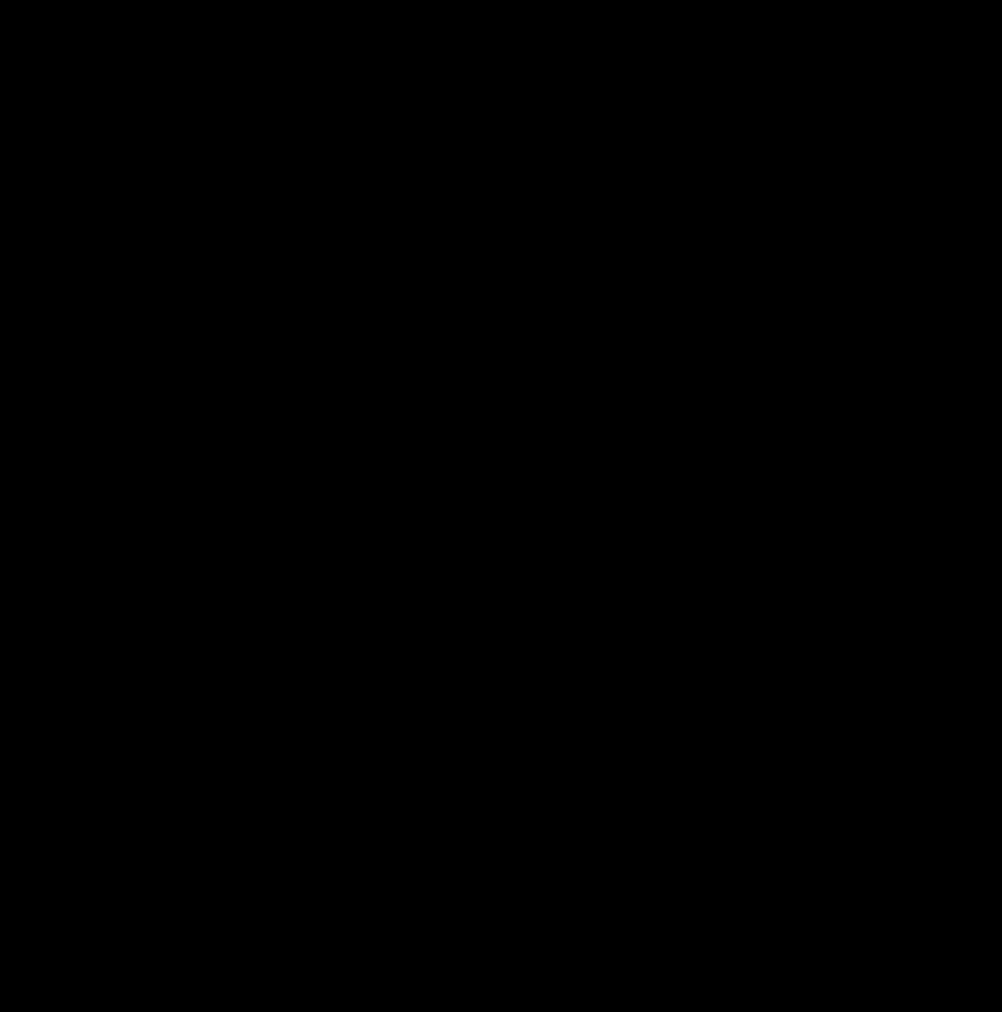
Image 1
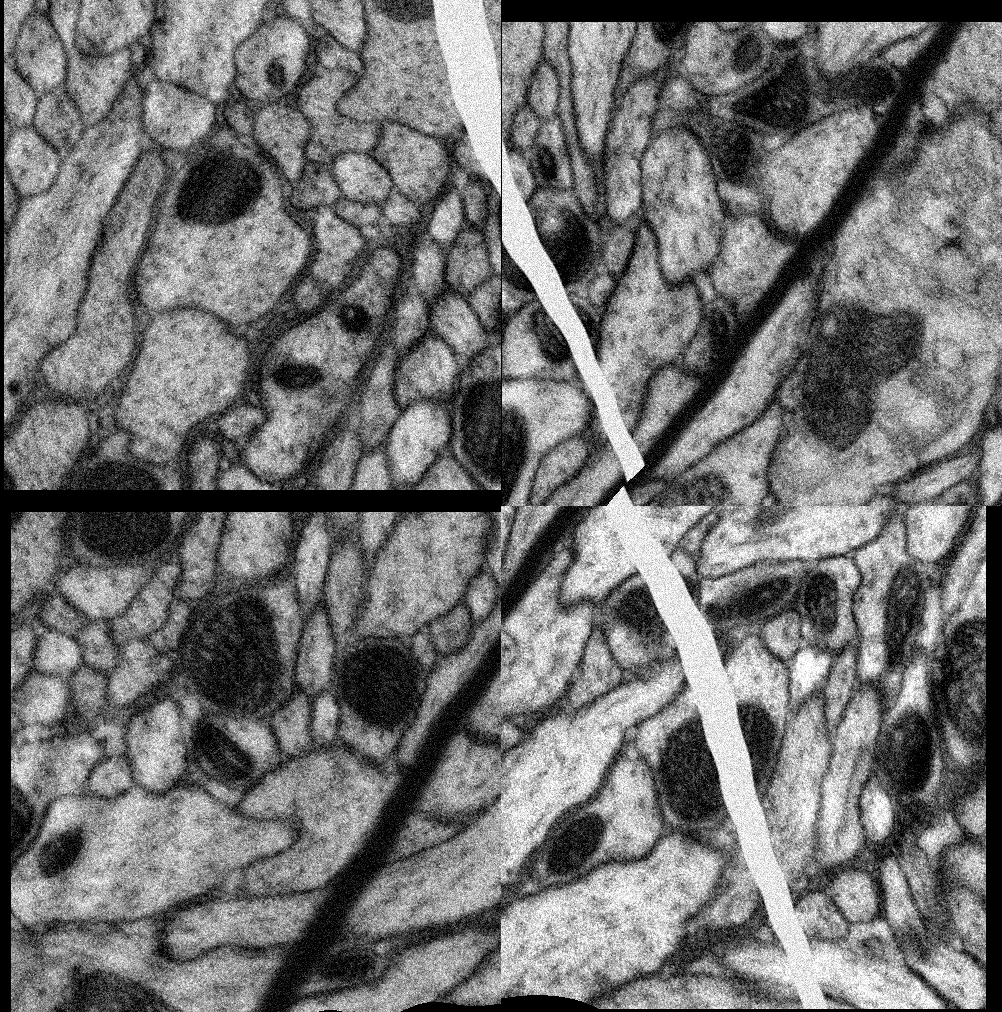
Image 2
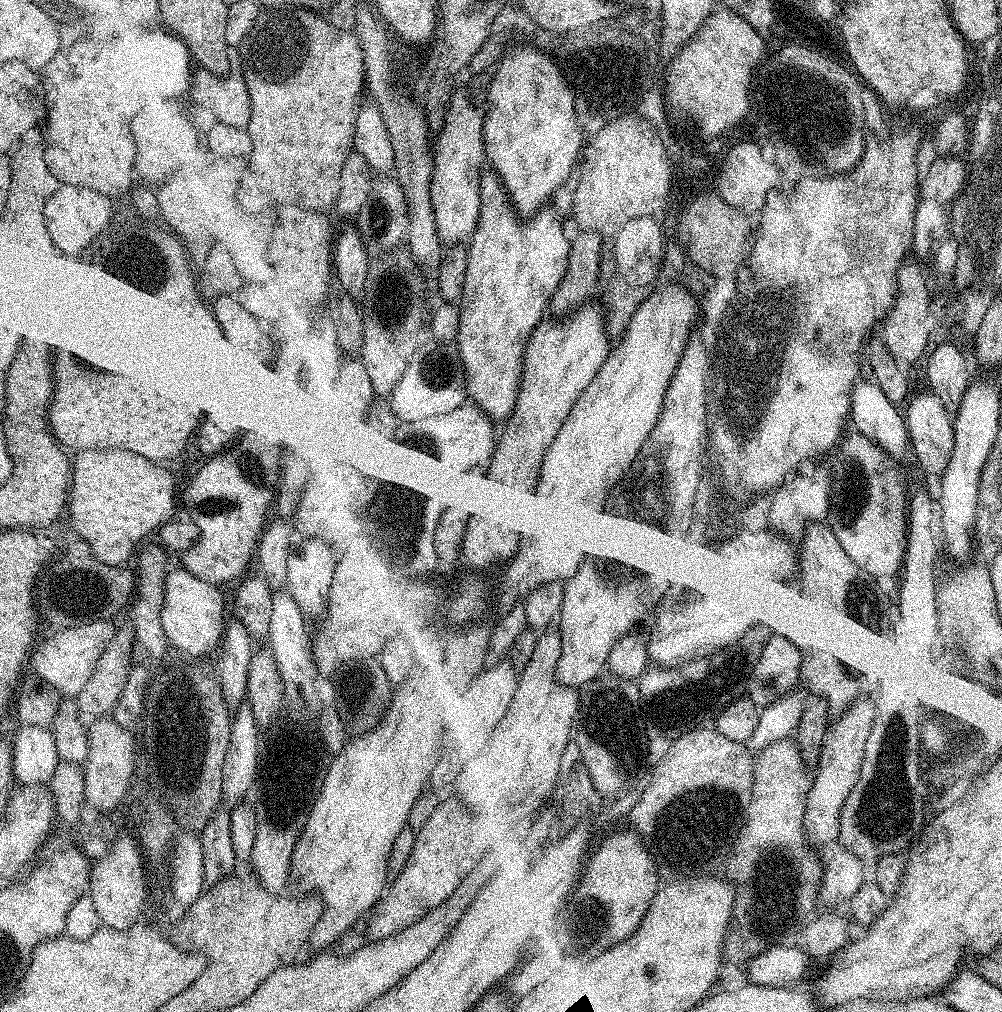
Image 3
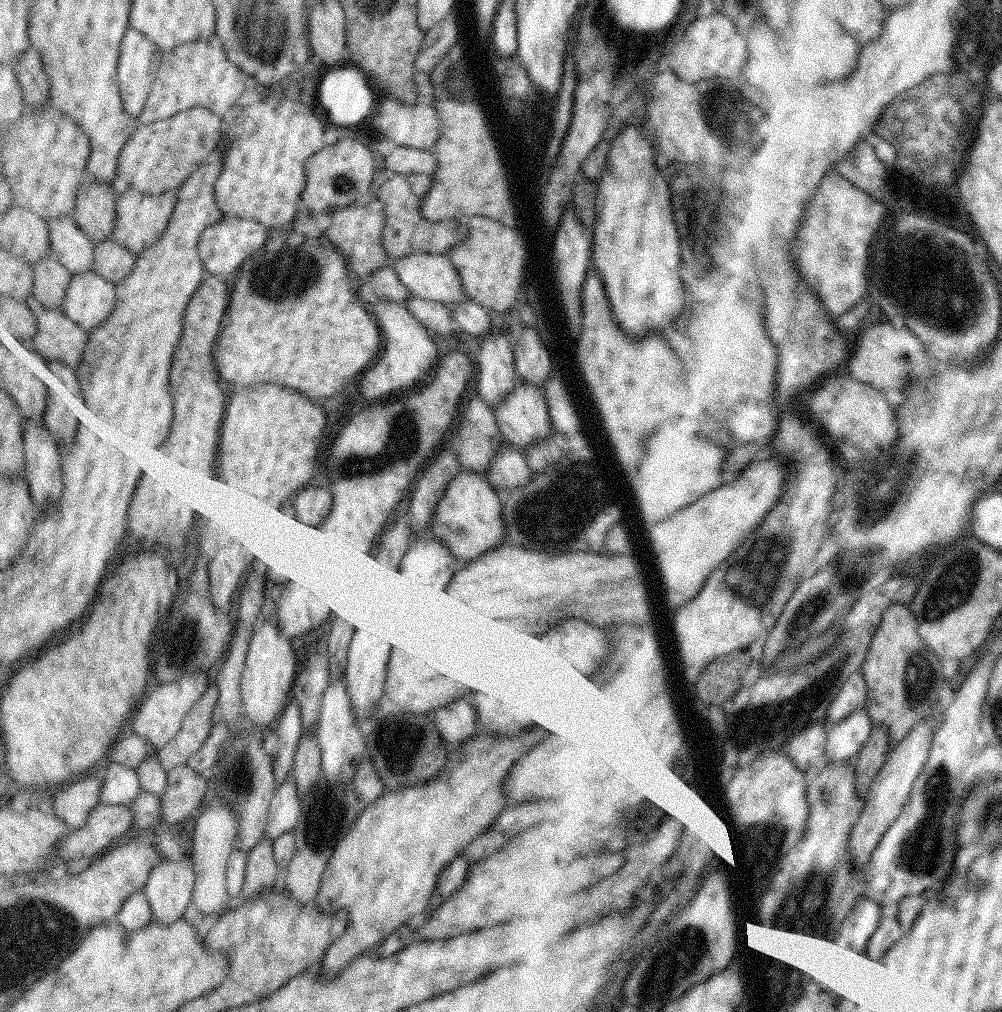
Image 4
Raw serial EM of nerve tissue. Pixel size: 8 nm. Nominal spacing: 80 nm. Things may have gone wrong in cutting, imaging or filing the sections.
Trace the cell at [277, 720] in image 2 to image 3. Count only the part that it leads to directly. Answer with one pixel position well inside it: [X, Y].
[217, 858]

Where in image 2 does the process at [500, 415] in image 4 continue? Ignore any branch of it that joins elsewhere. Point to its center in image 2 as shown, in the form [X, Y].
[467, 265]

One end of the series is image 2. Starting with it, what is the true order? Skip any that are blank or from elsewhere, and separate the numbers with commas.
2, 3, 4

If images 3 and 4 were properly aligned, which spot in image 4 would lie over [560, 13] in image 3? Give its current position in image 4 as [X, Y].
[673, 137]

